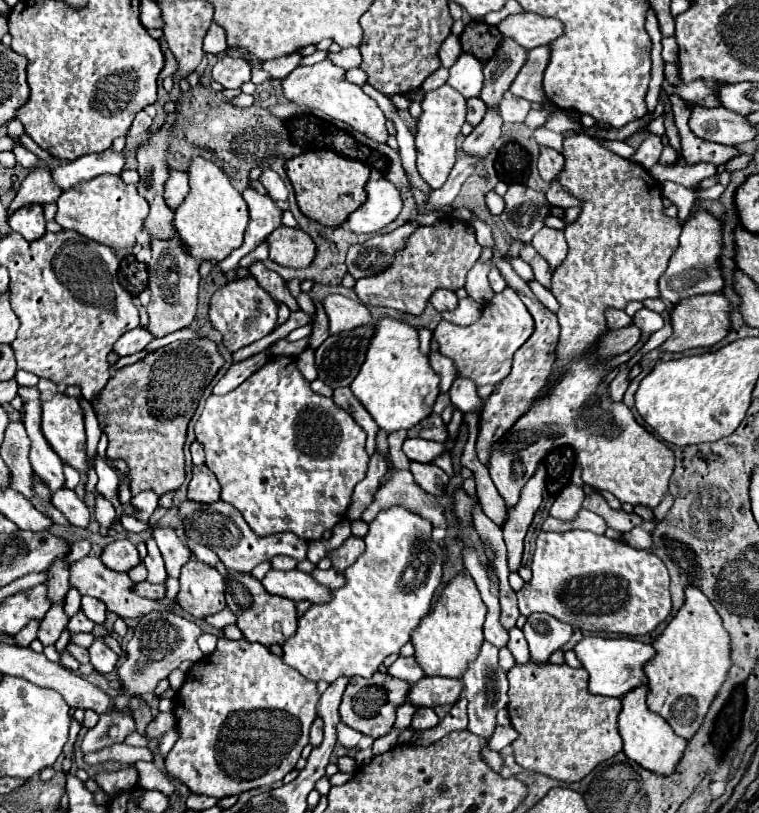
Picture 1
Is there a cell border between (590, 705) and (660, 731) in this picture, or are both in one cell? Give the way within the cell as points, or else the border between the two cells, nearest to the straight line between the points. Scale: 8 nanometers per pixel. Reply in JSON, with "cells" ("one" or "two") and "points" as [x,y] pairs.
{"cells":"two","points":[[621,698],[622,709],[618,716],[618,730],[622,737],[623,752]]}

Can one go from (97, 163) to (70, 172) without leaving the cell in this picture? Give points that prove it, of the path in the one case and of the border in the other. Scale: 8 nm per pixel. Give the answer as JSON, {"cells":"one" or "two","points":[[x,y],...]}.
{"cells":"one","points":[[83,166]]}

